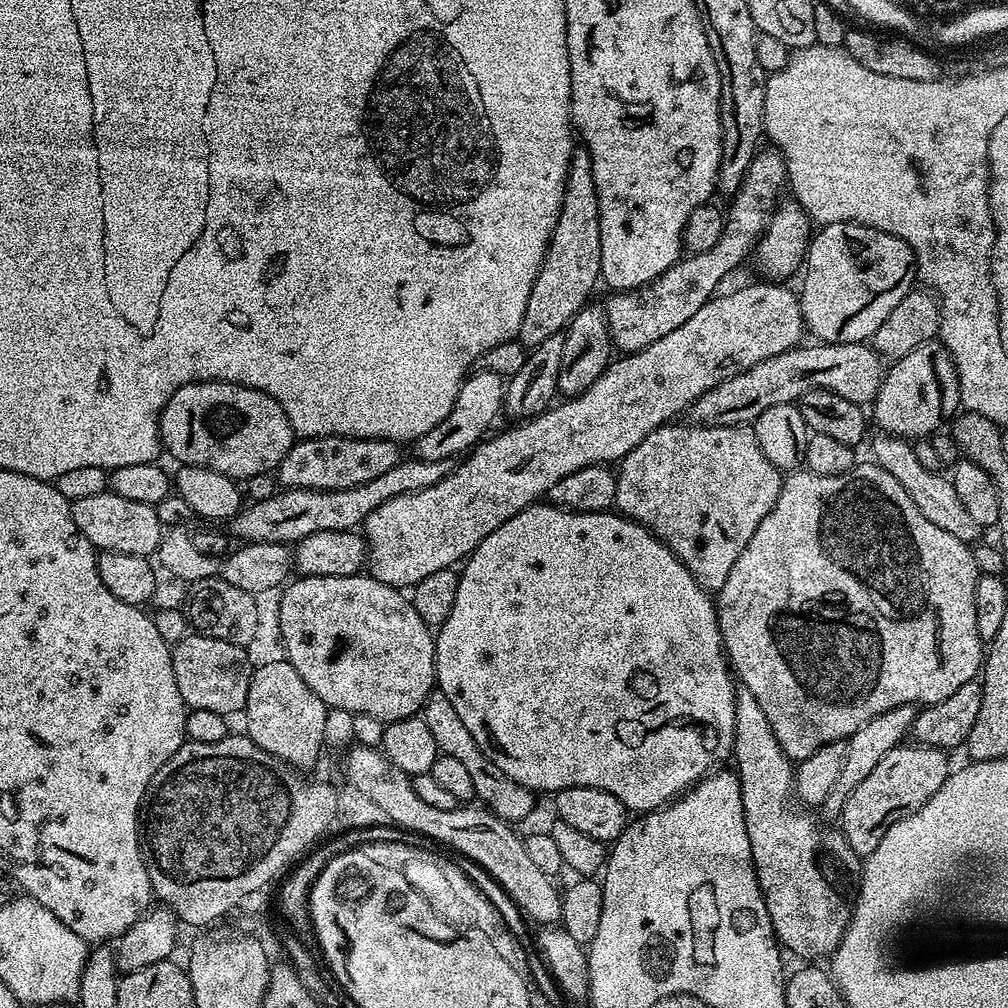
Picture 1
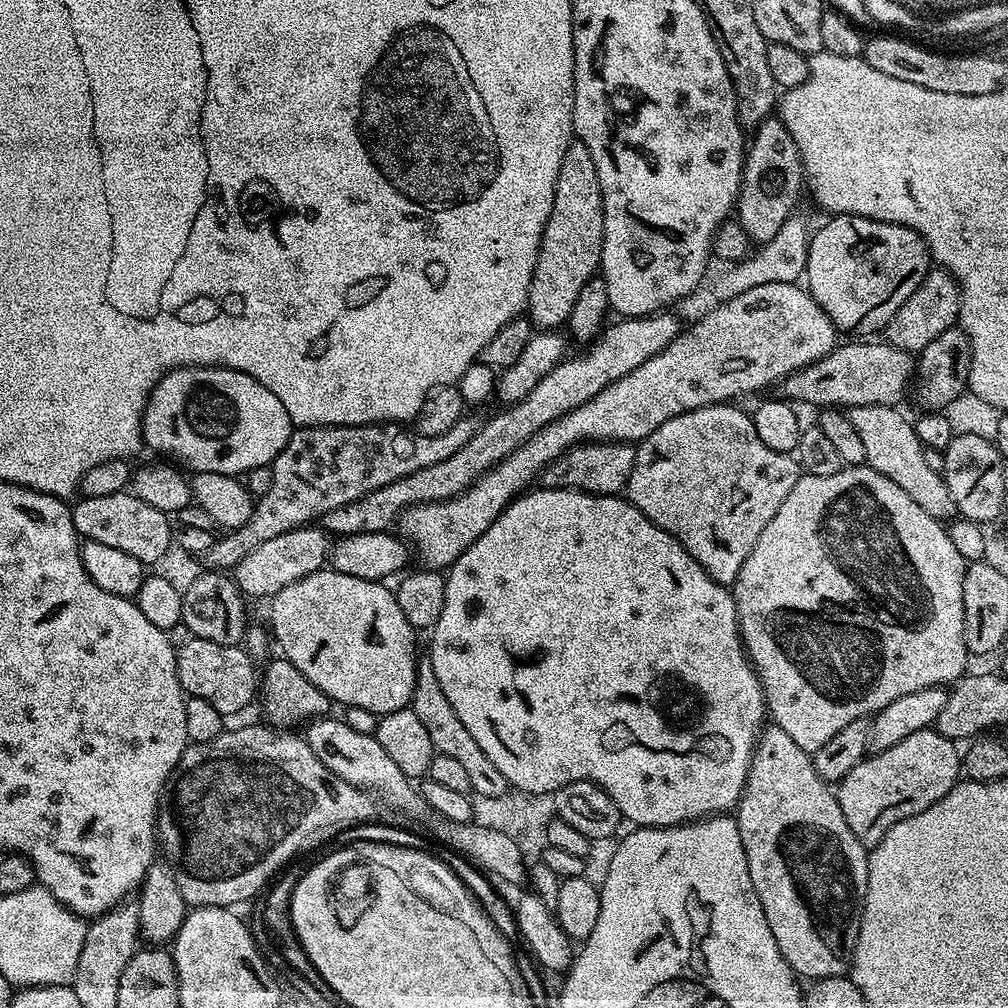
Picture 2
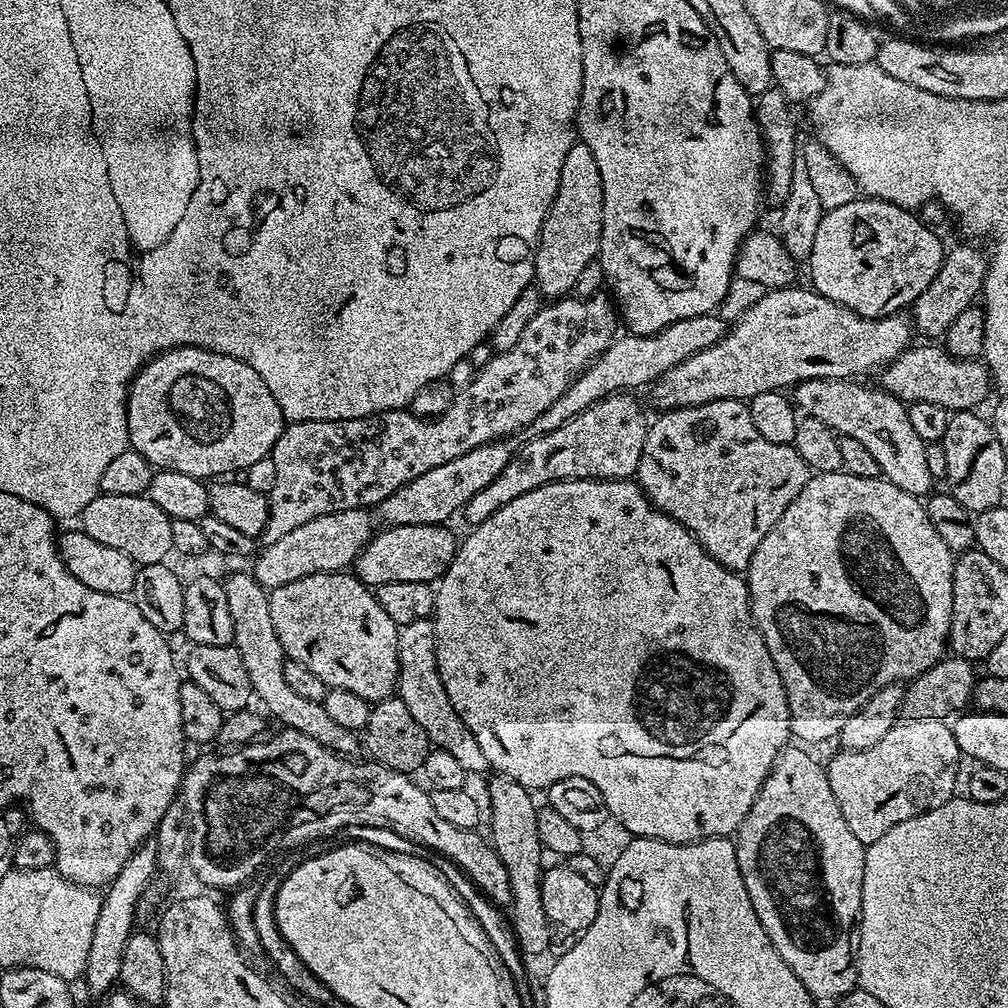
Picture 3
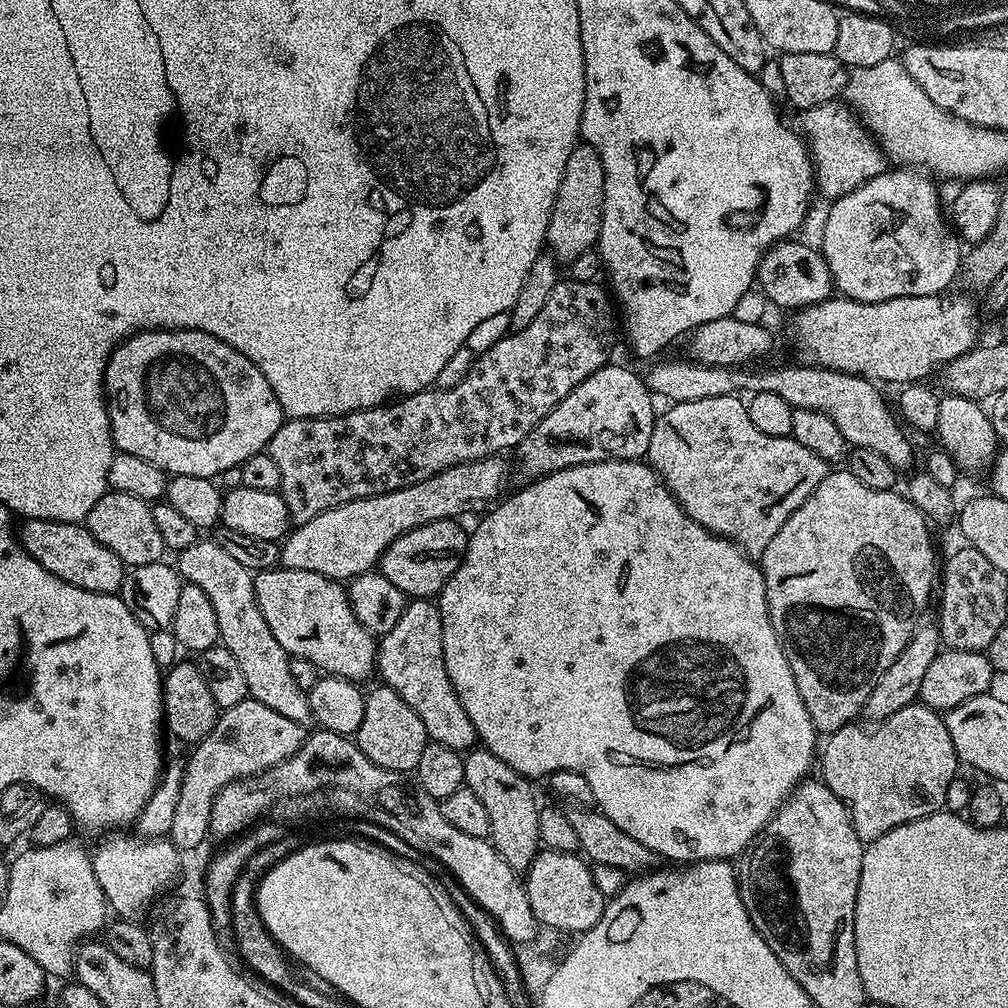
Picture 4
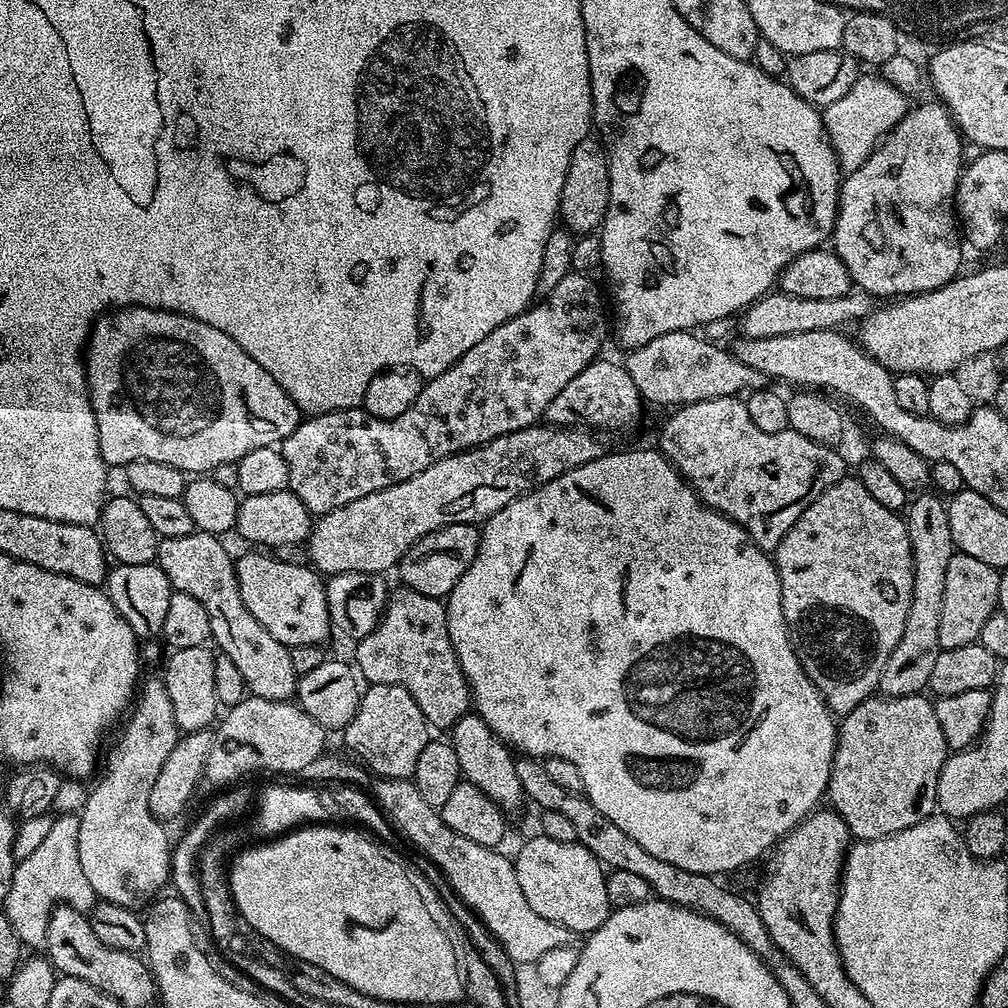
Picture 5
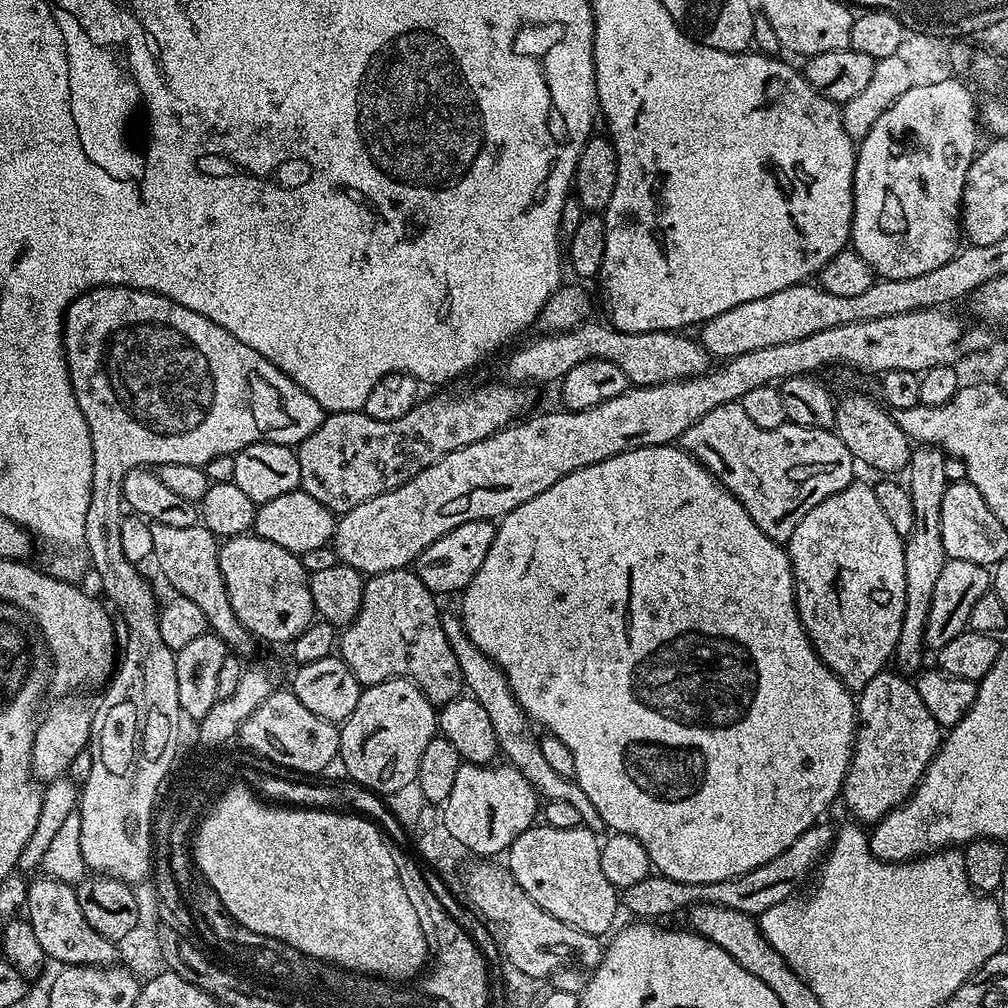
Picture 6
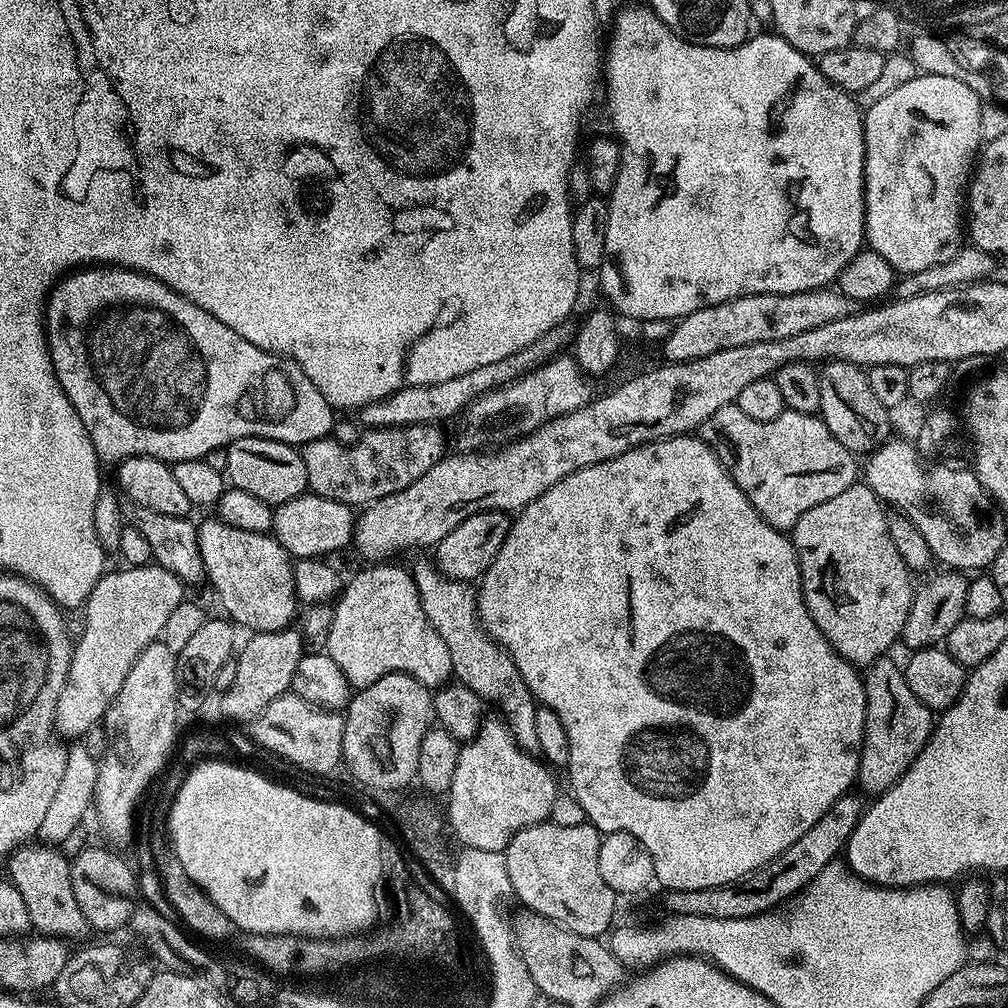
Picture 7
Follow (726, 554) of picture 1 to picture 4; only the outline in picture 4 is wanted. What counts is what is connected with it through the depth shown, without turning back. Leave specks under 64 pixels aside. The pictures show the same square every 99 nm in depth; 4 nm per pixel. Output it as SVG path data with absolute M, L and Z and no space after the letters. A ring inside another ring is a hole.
M739 395L719 396L718 398L698 398L694 402L673 403L661 411L656 418L654 434L650 434L647 463L662 477L664 484L698 522L715 536L721 536L737 544L747 556L758 558L770 546L774 534L782 530L786 518L814 494L818 482L826 478L830 471L829 461L818 458L818 454L806 450L802 442L791 436L770 438L750 422L748 405Z

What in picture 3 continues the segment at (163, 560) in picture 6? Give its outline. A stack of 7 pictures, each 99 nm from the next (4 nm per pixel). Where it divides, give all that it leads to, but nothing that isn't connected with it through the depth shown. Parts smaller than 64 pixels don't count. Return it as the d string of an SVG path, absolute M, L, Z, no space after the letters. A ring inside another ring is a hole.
M247 571L234 573L228 581L225 579L222 585L226 594L226 603L230 606L230 622L234 624L232 644L238 650L238 654L242 654L242 663L246 665L246 675L250 678L253 697L258 701L258 704L260 700L261 706L259 705L259 707L269 717L272 715L277 720L277 725L298 730L298 734L306 734L306 738L314 738L314 742L329 748L331 752L338 753L339 756L345 758L355 757L357 755L355 752L361 751L362 748L361 737L355 732L336 725L327 716L323 703L310 702L310 698L302 698L302 694L294 694L294 690L286 683L286 674L284 673L286 657L282 650L282 642L278 642L278 634L274 630L274 621L270 618L270 602L265 588Z

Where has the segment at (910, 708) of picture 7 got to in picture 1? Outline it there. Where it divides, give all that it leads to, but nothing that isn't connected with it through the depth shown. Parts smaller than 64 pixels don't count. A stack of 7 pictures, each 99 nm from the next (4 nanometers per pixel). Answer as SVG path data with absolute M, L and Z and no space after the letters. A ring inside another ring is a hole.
M905 742L900 747L890 750L865 780L854 789L854 794L846 798L846 806L842 806L838 817L838 827L844 833L846 842L850 842L850 850L854 850L862 858L874 854L878 842L882 842L882 834L894 826L902 818L914 814L934 794L938 794L938 786L946 782L950 765L949 753L943 748L927 748L925 744Z

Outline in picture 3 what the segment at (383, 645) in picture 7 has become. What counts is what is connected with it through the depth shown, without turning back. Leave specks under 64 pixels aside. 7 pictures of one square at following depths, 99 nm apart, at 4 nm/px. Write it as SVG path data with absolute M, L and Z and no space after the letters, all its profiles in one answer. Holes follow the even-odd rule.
M431 619L410 622L400 628L398 638L398 666L400 673L396 679L396 692L402 702L406 702L406 710L426 730L426 738L432 748L446 750L462 765L462 770L469 774L489 771L488 763L478 750L478 741L470 734L466 722L458 718L454 706L450 706L450 698L446 698L446 686L442 686L442 678L438 674L438 658L436 657L436 626Z

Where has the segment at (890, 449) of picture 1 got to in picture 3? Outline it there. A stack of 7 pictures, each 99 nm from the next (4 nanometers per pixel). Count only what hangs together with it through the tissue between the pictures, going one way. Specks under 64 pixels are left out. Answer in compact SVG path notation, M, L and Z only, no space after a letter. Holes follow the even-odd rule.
M810 378L795 385L794 403L803 415L810 418L818 418L818 422L826 422L840 436L849 436L862 442L870 455L875 458L880 467L880 476L889 480L898 490L906 490L911 496L927 497L933 491L934 481L930 474L930 465L926 463L926 444L922 438L918 438L914 425L908 417L908 405L904 401L894 398L894 394L885 392L879 386L871 388L868 384L860 384L859 379L831 380L830 378Z

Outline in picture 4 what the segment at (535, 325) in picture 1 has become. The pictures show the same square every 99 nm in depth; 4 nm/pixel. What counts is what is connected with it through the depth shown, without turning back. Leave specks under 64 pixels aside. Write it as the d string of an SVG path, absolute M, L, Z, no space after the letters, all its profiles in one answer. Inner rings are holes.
M580 142L566 158L566 170L558 186L556 201L550 214L546 248L561 265L571 266L578 254L586 254L597 247L604 213L604 171L602 158L594 146Z

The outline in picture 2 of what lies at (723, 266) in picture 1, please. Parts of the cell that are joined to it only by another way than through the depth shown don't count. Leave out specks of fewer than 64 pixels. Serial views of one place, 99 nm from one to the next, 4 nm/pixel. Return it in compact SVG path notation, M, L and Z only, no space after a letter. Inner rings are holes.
M779 118L764 120L751 133L734 209L738 223L744 227L753 245L761 246L770 242L788 216L797 211L796 202L800 192L803 193L805 182L800 151L797 150L794 138L790 138L786 126Z

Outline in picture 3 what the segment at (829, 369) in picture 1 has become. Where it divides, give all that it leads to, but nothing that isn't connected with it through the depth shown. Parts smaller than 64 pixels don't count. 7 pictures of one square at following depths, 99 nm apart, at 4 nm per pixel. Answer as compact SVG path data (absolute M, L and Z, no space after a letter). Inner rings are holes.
M924 342L921 348L909 346L899 358L879 369L879 387L883 388L885 392L894 394L894 398L904 401L907 405L914 402L935 402L938 406L948 409L949 413L979 409L981 407L979 404L987 398L988 391L993 391L994 388L992 376L988 373L988 365L980 358L963 360L957 356L952 356L943 347L935 348L932 344L935 343Z

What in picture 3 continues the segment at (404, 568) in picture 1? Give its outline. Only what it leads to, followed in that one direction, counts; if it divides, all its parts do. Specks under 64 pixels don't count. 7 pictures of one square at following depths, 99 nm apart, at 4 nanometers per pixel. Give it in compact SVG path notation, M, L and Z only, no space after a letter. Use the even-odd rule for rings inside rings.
M789 286L765 291L758 302L750 306L725 331L717 344L678 362L666 370L651 385L652 400L657 409L671 410L702 406L715 400L755 400L776 394L779 388L791 389L810 378L830 378L847 380L863 377L863 372L875 373L896 360L913 343L914 328L909 317L904 314L866 318L838 302L830 302L811 287Z

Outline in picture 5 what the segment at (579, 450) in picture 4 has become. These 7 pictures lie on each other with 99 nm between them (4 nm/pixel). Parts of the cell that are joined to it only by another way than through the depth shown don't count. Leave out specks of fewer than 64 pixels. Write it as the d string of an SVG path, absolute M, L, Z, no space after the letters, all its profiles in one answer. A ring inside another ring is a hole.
M597 358L582 374L570 378L568 385L550 402L546 420L552 426L587 426L596 428L632 428L640 420L642 401L638 386L630 379L623 363Z

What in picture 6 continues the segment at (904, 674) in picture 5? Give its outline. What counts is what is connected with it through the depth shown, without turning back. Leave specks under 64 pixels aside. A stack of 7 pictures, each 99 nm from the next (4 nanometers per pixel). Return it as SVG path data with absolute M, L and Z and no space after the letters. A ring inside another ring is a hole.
M917 445L906 469L909 480L906 487L911 494L914 509L914 527L908 537L905 537L903 561L906 569L906 610L902 614L902 630L898 634L894 653L895 667L904 674L916 674L925 667L924 623L930 610L935 583L938 582L942 566L947 560L945 546L942 545L941 528L942 498L949 486L945 458L946 455L940 448Z

